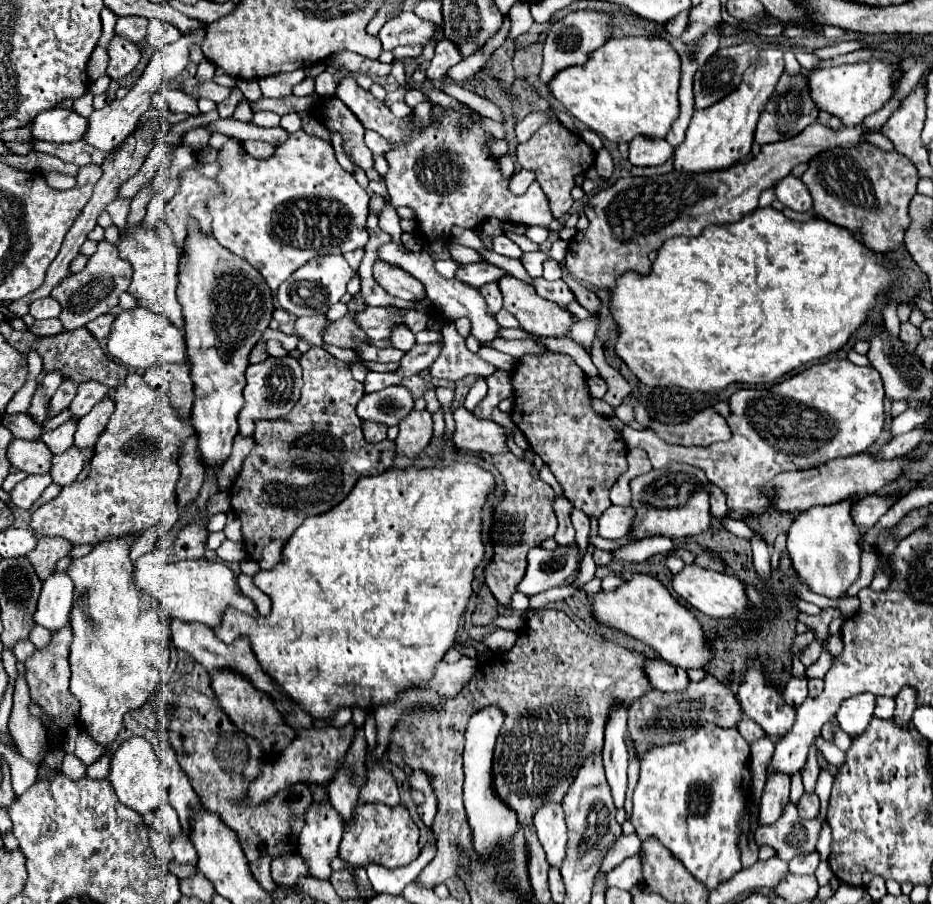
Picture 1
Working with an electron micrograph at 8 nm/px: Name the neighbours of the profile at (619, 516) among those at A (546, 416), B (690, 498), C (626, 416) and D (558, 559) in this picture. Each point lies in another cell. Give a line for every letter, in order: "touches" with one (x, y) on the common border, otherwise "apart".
A: touches (604, 509)
B: touches (633, 519)
C: apart
D: apart

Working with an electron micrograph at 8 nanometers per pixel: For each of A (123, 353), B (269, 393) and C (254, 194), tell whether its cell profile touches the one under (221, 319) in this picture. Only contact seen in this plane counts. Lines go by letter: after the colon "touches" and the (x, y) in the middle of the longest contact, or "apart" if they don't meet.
A: touches (186, 346)
B: touches (242, 398)
C: touches (247, 261)

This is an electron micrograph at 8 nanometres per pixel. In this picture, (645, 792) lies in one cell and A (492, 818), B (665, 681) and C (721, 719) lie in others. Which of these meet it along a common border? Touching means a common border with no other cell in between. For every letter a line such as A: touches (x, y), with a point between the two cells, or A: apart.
A: apart
B: apart
C: touches (689, 736)

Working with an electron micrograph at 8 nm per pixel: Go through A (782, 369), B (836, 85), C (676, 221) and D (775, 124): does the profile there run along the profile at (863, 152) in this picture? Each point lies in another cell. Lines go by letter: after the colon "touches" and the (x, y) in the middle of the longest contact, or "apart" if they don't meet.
A: touches (852, 234)
B: apart
C: touches (835, 148)
D: apart

